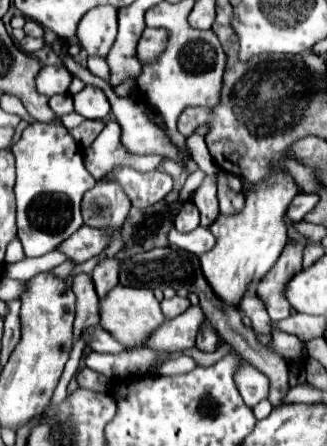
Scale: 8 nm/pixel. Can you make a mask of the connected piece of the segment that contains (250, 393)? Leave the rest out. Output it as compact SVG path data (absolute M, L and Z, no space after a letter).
M235 353L235 357L241 359L239 369L235 371L237 389L239 389L241 397L243 397L243 401L249 407L255 407L261 399L267 397L267 377L257 367L247 363L239 353Z

